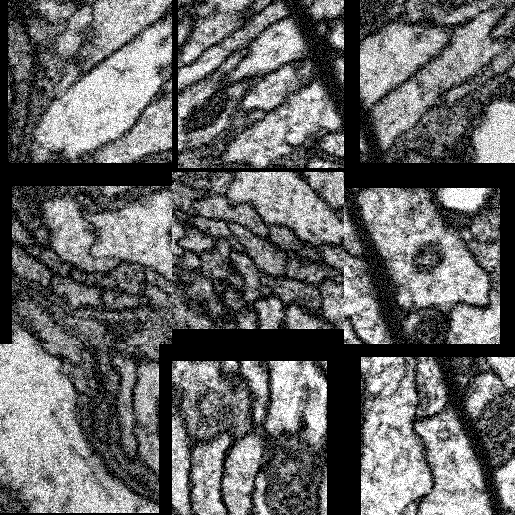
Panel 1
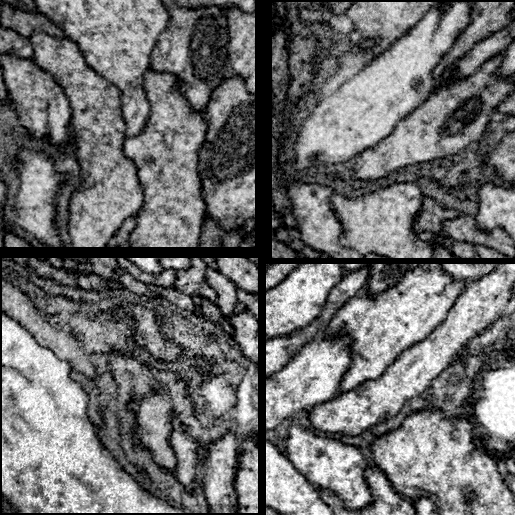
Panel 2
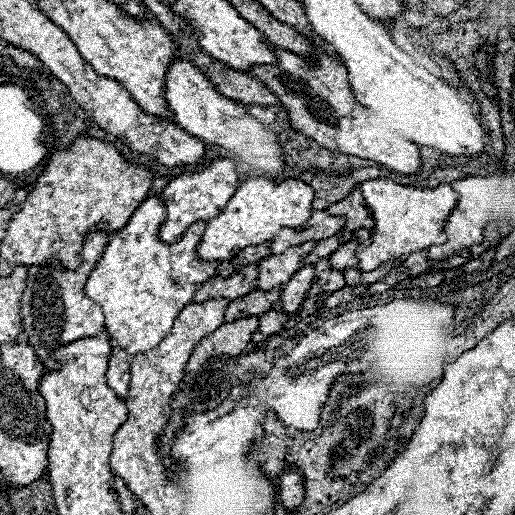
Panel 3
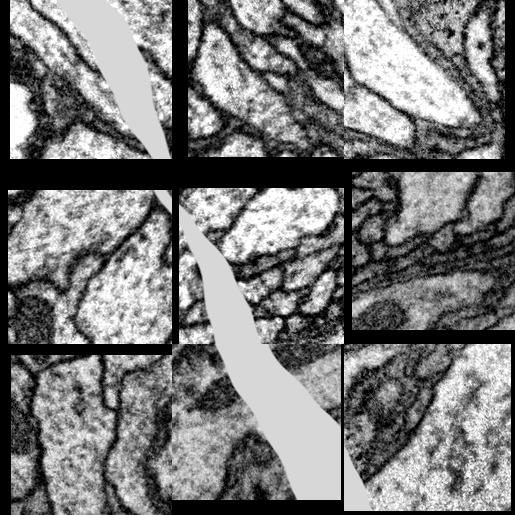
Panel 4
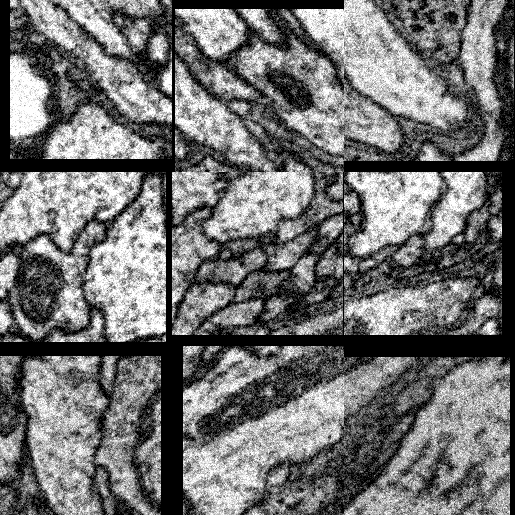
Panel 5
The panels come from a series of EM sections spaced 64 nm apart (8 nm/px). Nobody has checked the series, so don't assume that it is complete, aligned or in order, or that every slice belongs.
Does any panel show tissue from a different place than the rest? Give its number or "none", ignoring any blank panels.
none

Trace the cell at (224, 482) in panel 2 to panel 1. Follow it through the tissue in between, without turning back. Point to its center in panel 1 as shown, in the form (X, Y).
(208, 460)

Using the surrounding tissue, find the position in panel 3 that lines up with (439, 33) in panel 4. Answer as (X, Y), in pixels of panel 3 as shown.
(442, 51)

